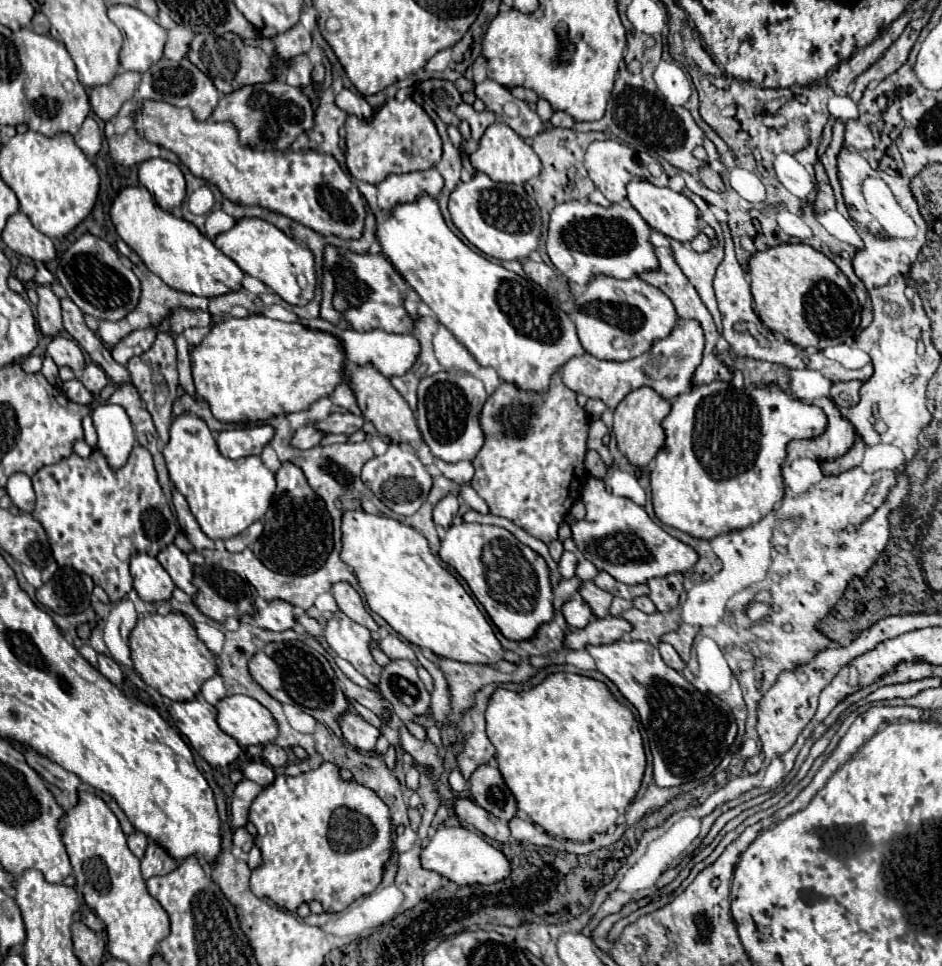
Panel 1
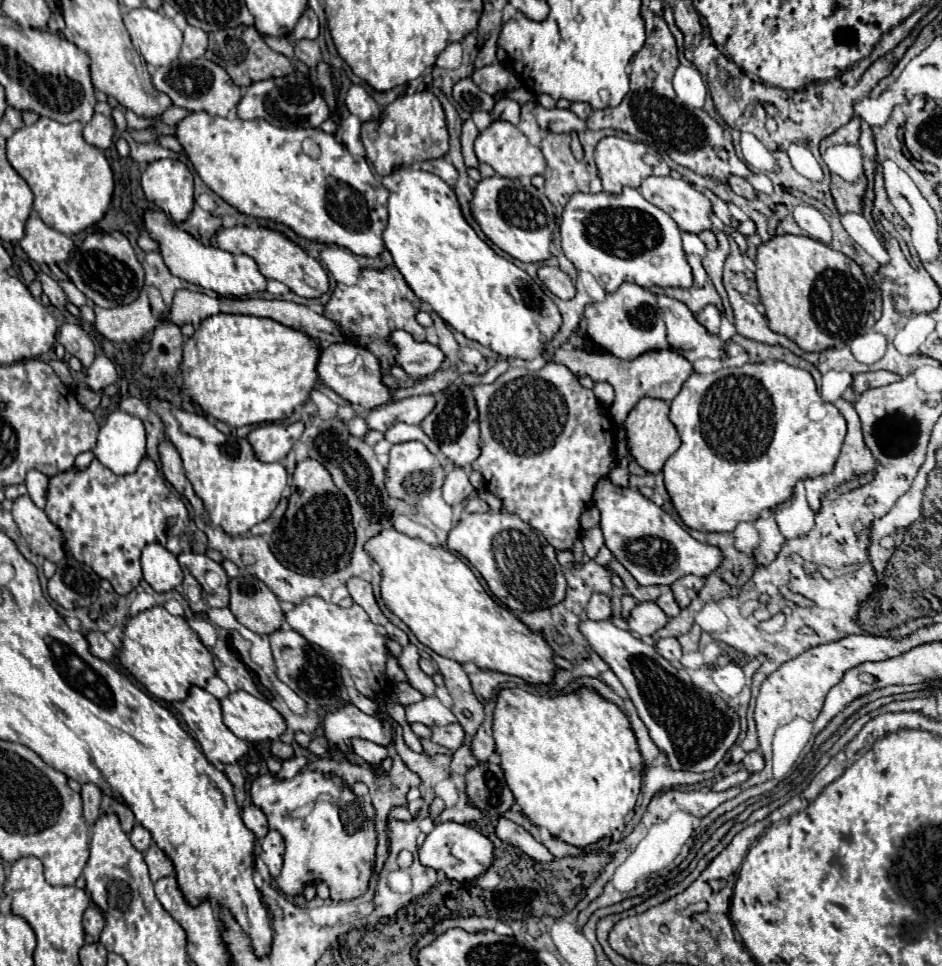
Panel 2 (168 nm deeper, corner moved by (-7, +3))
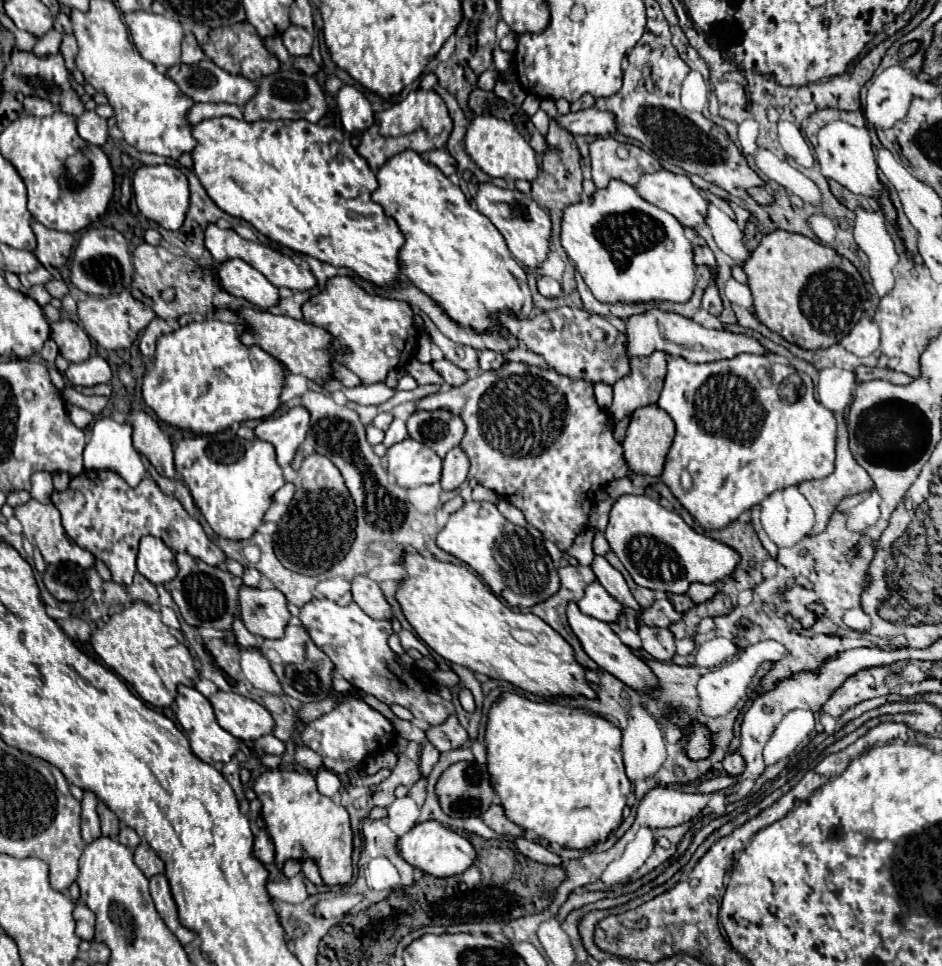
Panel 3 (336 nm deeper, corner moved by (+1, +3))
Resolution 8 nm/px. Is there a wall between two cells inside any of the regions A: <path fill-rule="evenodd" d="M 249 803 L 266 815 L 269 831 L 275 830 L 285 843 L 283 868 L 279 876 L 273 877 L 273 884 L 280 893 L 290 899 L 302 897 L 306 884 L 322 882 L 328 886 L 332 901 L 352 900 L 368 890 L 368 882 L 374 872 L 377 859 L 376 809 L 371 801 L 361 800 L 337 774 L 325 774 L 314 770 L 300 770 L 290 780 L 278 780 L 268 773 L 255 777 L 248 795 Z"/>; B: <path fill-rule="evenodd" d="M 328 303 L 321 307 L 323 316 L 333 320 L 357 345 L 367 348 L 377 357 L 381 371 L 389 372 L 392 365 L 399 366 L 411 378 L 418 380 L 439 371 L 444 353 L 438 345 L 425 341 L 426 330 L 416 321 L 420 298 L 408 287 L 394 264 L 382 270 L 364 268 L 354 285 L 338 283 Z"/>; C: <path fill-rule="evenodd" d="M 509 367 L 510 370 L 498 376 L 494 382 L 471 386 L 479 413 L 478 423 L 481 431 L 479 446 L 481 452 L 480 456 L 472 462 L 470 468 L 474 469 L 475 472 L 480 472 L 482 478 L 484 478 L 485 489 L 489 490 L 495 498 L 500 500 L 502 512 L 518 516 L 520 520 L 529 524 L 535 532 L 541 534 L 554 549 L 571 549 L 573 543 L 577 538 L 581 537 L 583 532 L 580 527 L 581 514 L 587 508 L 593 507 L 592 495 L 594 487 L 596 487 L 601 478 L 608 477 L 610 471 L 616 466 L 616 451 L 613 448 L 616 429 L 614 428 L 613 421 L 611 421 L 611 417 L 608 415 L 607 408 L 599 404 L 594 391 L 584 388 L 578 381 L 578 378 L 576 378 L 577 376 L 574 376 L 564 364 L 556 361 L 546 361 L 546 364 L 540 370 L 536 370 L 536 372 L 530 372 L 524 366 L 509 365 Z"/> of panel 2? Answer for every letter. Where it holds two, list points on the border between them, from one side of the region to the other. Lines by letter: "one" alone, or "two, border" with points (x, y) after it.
A: one
B: two, border (425, 341), (414, 339), (404, 329), (394, 330), (387, 340), (395, 349), (395, 363)
C: one

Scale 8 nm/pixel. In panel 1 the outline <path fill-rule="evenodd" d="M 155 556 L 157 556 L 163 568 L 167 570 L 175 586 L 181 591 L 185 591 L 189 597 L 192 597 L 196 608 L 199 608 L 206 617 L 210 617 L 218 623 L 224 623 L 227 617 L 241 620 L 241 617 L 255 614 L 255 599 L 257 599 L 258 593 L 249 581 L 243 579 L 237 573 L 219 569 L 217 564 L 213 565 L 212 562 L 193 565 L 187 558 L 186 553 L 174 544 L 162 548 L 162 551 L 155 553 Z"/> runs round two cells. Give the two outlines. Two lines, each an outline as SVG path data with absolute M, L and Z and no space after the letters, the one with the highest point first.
M172 544L162 548L162 551L155 553L155 556L163 568L167 570L175 586L181 591L185 591L189 597L193 598L193 601L196 600L199 589L193 584L194 565L190 563L186 553L181 551L177 545Z
M212 562L194 565L193 584L199 589L196 600L193 601L196 604L196 608L199 608L206 617L210 617L210 619L214 619L218 623L224 623L227 617L241 620L241 617L246 615L254 615L256 611L255 599L258 597L255 587L240 575L237 575L237 573L225 570L219 569L217 564L213 565Z

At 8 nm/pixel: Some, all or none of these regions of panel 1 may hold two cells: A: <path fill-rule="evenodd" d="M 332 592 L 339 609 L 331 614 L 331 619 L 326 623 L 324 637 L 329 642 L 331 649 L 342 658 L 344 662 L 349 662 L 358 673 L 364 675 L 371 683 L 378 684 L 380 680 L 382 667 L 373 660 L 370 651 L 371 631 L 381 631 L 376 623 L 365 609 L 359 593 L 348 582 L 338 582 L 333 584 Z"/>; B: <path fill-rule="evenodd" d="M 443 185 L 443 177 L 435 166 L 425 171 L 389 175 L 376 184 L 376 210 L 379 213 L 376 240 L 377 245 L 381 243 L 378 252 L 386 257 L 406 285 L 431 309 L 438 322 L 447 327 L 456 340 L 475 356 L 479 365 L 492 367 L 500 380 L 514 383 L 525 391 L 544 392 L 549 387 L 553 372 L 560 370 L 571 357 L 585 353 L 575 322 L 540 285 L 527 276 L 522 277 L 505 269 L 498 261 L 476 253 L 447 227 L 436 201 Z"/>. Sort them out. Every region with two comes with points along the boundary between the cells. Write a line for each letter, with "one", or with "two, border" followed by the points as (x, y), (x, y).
A: two, border (338, 609), (362, 624), (370, 632)
B: two, border (435, 198), (430, 193), (420, 192), (412, 200), (398, 202), (385, 215), (379, 215)

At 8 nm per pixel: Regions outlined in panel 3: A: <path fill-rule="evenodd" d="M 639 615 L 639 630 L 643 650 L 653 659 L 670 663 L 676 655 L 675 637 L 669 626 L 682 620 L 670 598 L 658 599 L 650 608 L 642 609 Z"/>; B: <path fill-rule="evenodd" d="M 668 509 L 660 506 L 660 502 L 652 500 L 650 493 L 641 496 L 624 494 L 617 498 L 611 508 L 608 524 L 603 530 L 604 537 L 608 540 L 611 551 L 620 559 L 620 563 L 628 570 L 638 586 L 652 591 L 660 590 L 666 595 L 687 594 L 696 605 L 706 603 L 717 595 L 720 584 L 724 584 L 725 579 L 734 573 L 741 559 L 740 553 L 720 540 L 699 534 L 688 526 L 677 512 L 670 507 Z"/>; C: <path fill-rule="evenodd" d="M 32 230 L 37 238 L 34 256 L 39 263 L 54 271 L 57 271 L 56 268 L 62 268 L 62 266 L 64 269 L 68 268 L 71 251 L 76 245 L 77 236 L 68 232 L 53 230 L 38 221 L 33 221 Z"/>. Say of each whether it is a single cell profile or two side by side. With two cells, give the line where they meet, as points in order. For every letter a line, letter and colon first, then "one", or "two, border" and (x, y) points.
A: two, border (640, 625), (646, 623), (648, 625), (668, 627)
B: two, border (719, 584), (695, 581), (688, 587), (687, 593)
C: one

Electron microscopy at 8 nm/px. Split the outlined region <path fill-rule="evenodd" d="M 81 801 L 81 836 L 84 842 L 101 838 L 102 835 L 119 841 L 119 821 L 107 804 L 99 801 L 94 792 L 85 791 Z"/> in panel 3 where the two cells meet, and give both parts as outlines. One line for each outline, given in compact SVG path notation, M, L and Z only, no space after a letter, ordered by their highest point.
M85 791L83 795L81 801L81 836L87 845L101 838L103 834L97 813L98 797L94 792L89 791Z
M99 801L97 805L97 813L100 819L103 836L119 841L120 823L116 814L112 812L111 808L108 808L107 804L103 804L102 801Z

